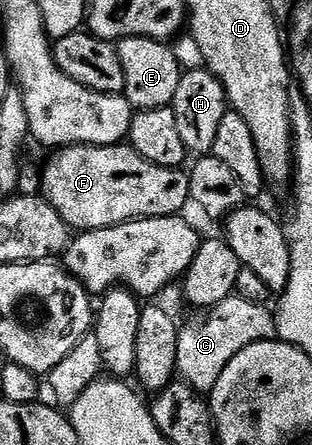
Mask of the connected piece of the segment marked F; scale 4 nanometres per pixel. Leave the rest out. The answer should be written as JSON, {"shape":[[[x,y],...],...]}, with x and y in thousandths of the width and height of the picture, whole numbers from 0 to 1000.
{"shape":[[[385,321],[378,326],[218,326],[208,335],[167,342],[163,355],[151,362],[151,373],[138,380],[138,425],[135,440],[151,445],[151,454],[163,458],[183,474],[183,483],[196,483],[196,492],[208,492],[208,501],[228,508],[240,519],[276,519],[282,515],[346,515],[365,506],[385,506],[404,497],[436,492],[468,492],[478,488],[558,488],[590,476],[587,467],[606,461],[612,452],[612,400],[583,378],[532,380],[503,366],[478,366],[478,357],[465,357],[417,324]]]}

